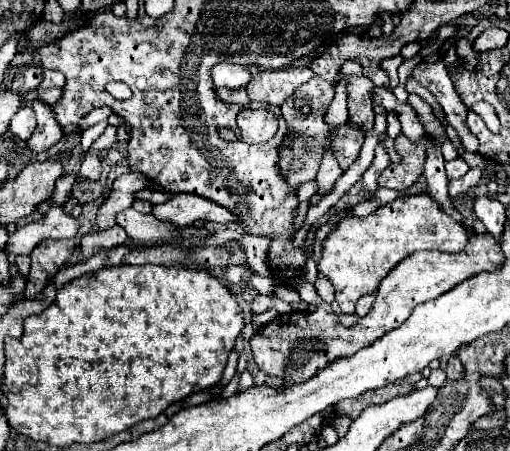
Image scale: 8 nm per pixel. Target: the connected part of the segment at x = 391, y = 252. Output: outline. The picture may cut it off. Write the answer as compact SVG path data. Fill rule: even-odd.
M427 193L399 197L379 207L369 217L347 217L323 241L319 273L335 287L335 299L343 313L353 313L357 299L375 293L381 279L405 257L421 249L439 249L459 253L469 241L467 227L449 217Z

